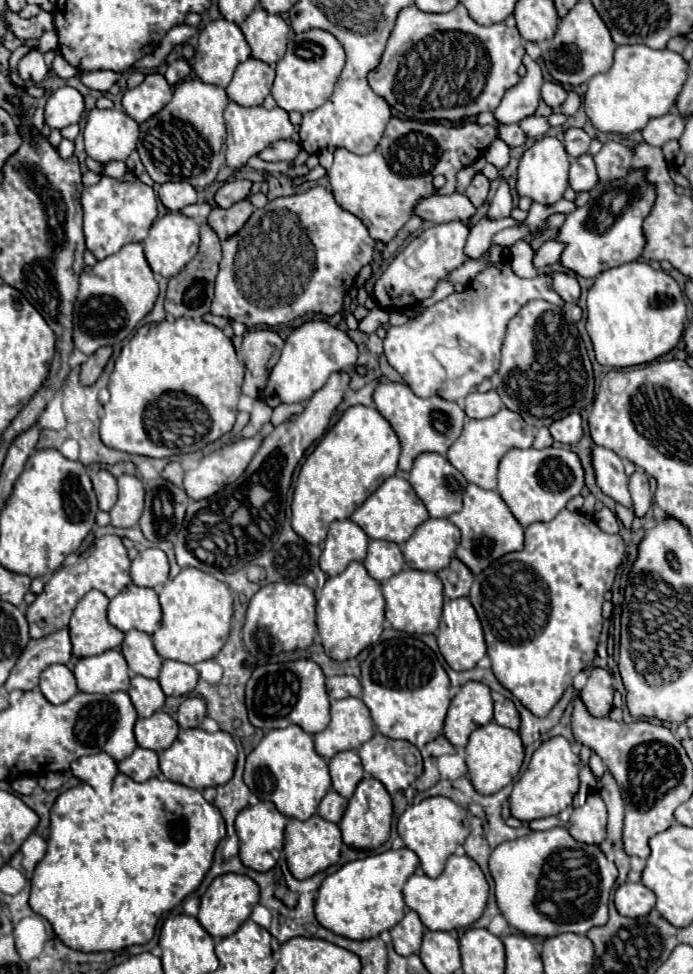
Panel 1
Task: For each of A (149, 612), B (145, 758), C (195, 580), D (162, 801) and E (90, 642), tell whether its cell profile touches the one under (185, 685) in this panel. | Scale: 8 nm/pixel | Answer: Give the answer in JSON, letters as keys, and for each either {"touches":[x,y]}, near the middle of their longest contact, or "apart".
{"A":"apart","B":"apart","C":{"touches":[179,661]},"D":"apart","E":"apart"}

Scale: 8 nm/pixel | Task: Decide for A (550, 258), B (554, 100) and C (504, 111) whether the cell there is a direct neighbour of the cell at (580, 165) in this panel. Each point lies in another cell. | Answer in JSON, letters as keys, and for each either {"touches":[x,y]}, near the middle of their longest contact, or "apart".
{"A":"apart","B":"apart","C":"apart"}

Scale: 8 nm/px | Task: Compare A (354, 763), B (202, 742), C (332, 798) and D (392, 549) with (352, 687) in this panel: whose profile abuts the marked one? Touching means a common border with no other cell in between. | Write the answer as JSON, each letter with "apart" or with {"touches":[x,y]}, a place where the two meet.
{"A":"apart","B":"apart","C":"apart","D":"apart"}

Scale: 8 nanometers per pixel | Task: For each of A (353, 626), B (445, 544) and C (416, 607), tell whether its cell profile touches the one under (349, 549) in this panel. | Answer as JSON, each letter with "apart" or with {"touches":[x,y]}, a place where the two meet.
{"A":{"touches":[345,567]},"B":"apart","C":"apart"}

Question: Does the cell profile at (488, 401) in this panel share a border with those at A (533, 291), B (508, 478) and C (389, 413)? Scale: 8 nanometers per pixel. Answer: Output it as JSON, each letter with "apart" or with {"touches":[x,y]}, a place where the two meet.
{"A":{"touches":[467,395]},"B":"apart","C":{"touches":[464,411]}}

